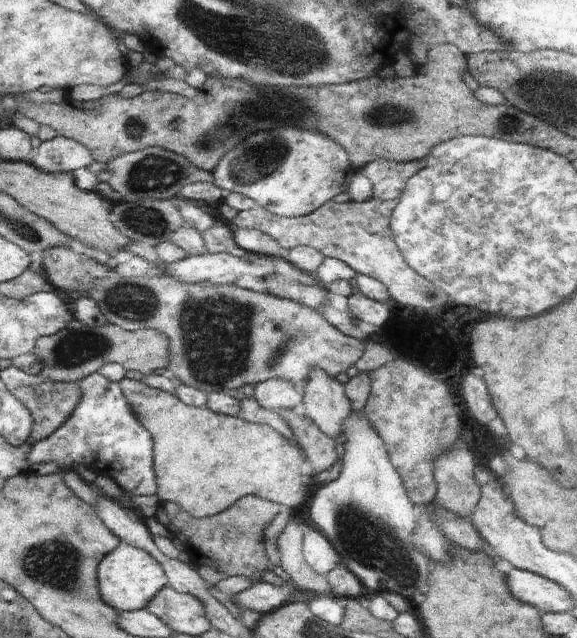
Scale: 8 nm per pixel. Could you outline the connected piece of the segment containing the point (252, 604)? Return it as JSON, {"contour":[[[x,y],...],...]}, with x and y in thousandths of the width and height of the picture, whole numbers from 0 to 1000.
{"contour":[[[458,911],[433,917],[426,925],[402,934],[402,942],[416,955],[440,958],[452,966],[485,955],[510,940],[534,940],[530,926],[520,926],[506,912],[494,918],[475,918]]]}

